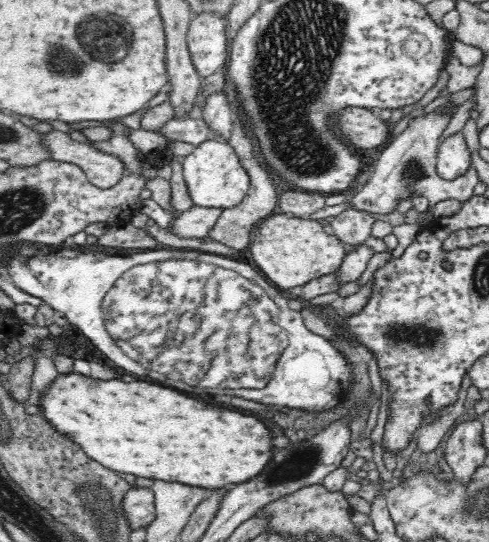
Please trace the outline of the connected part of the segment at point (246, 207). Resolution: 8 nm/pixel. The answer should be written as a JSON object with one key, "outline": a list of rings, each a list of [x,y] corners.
{"outline":[[[235,118],[235,124],[233,124],[233,130],[231,136],[229,136],[228,143],[235,149],[239,160],[241,160],[242,167],[249,173],[250,187],[248,188],[245,198],[242,198],[239,204],[224,209],[215,226],[209,231],[208,236],[210,236],[212,240],[229,246],[229,248],[239,250],[241,254],[241,252],[247,251],[249,234],[251,234],[253,226],[259,224],[259,220],[263,220],[263,218],[267,218],[273,212],[277,211],[278,199],[271,174],[269,174],[269,172],[261,166],[261,162],[257,160],[253,138],[247,134],[247,128],[245,128],[245,124],[243,124],[241,118]]]}

